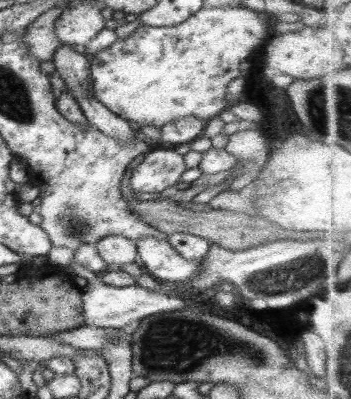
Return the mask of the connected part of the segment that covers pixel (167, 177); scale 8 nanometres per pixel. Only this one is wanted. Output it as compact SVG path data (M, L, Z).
M160 149L145 153L143 160L130 172L132 192L161 192L178 182L185 172L182 156L173 150Z

